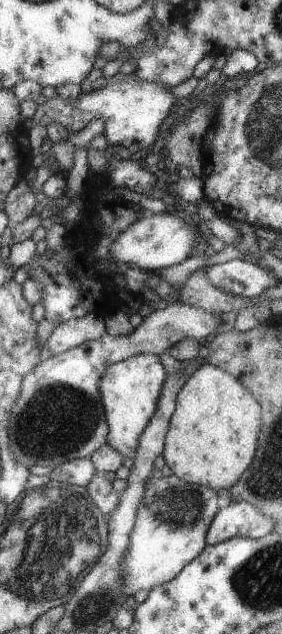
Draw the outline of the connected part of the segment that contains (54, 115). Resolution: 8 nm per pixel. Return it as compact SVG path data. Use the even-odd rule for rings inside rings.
M131 78L124 82L110 82L88 93L82 92L73 101L66 101L55 95L48 98L46 102L36 106L31 122L48 126L48 124L59 124L69 133L75 133L84 128L88 122L96 118L103 118L104 126L101 133L104 140L111 146L118 145L133 154L144 153L154 144L160 124L175 106L176 98L170 94L164 86L152 81Z

